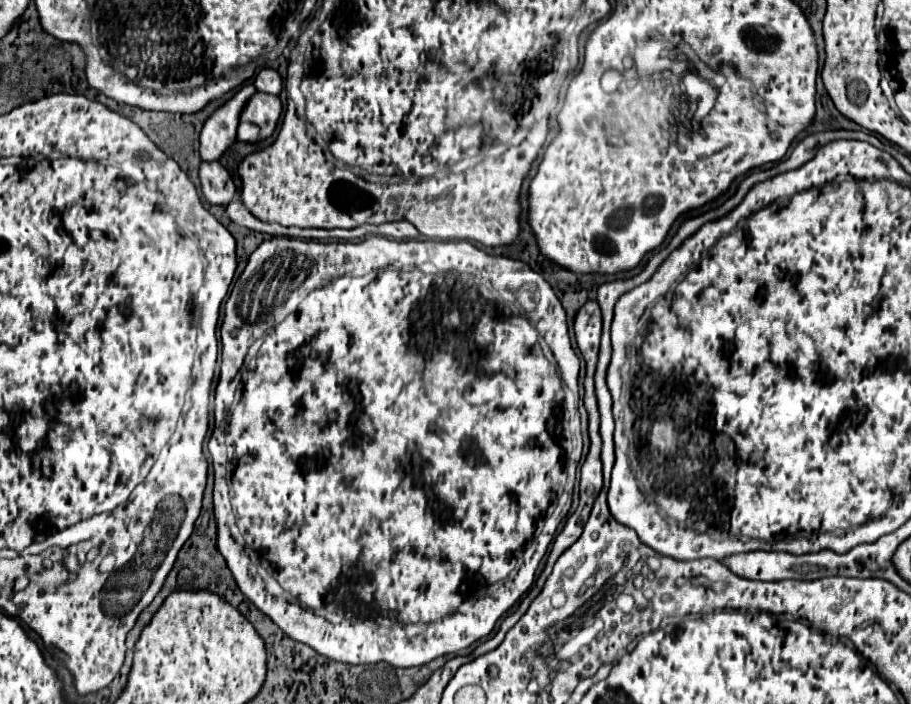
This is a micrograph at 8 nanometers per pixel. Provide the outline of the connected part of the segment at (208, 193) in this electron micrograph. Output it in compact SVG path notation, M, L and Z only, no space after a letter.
M205 162L199 164L199 180L203 196L209 204L227 206L235 198L235 184L229 172L219 162Z

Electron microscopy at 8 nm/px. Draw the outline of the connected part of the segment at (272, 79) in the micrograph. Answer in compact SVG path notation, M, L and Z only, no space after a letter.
M261 68L261 70L255 74L253 84L255 84L255 88L261 90L261 92L279 94L279 90L281 90L281 76L279 76L279 72L273 70L273 68Z

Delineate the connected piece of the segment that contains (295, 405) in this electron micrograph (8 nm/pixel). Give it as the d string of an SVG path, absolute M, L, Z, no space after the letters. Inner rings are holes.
M371 236L371 238L365 238L365 240L361 240L361 242L358 242L358 244L356 244L356 243L354 243L354 242L351 242L351 241L330 241L330 243L327 243L327 242L322 242L322 241L318 241L318 240L315 240L315 241L314 241L314 240L311 240L311 241L307 241L307 240L300 240L300 239L295 239L295 238L269 238L269 240L265 240L265 242L263 242L263 244L259 244L259 248L257 248L257 250L255 250L255 252L253 252L253 254L251 254L251 256L249 256L249 262L247 262L247 266L245 266L245 270L243 270L243 274L241 274L241 276L239 276L239 278L237 278L237 282L235 282L235 286L233 286L233 290L231 290L231 294L229 294L229 298L227 298L227 302L225 302L225 318L223 318L223 324L221 324L221 344L222 344L222 349L221 349L221 366L220 366L220 376L219 376L219 384L217 384L217 388L215 388L215 399L214 399L214 420L215 420L215 427L214 427L214 430L213 430L213 434L212 434L212 436L211 436L211 438L210 438L210 440L209 440L209 443L208 443L208 449L209 449L209 451L210 451L210 453L211 453L211 454L212 454L212 463L213 463L213 468L214 468L214 484L213 484L213 508L214 508L214 514L215 514L215 520L217 520L217 550L219 550L219 552L221 552L221 556L223 556L223 558L225 558L225 562L227 562L227 566L229 566L229 570L231 570L231 574L233 574L233 578L235 578L235 582L237 582L237 586L239 586L239 590L241 590L241 592L243 592L243 594L245 594L245 596L247 596L247 598L249 598L249 600L251 600L251 602L253 602L253 604L255 604L255 606L257 606L257 608L259 608L259 610L261 610L261 612L263 612L263 614L265 614L265 616L269 616L269 618L271 618L271 620L273 620L273 622L275 622L275 624L277 624L277 626L279 626L279 628L281 628L281 630L283 630L283 632L285 632L285 634L287 634L287 636L289 636L289 638L293 638L293 640L297 640L297 642L303 642L303 644L307 644L307 646L311 646L311 648L313 648L313 650L315 650L315 652L319 652L319 654L321 654L321 656L325 656L325 658L331 658L331 660L335 660L335 662L345 662L345 664L377 664L377 662L387 662L387 664L391 664L391 666L397 666L397 668L411 668L411 666L421 666L421 664L429 664L429 662L431 662L431 660L435 660L435 658L439 658L439 656L445 656L445 654L455 654L455 652L461 652L461 650L465 650L465 648L469 648L469 646L471 646L471 644L473 644L473 642L477 642L477 640L481 640L481 638L485 638L485 636L489 636L489 634L491 634L491 630L493 630L493 628L495 628L495 624L497 624L497 620L499 620L499 618L501 618L501 616L503 616L503 614L507 614L507 610L509 610L509 608L511 608L511 606L513 606L513 604L515 604L515 602L517 602L517 600L519 600L519 598L521 598L521 596L523 596L523 594L525 594L525 592L527 592L527 590L529 590L529 588L531 588L531 584L533 584L533 580L535 580L535 572L537 572L537 566L539 566L539 562L541 562L541 558L543 558L543 556L545 556L545 554L546 554L546 552L547 552L547 549L548 549L548 547L549 547L549 545L550 545L550 544L551 544L551 542L552 542L552 541L553 541L553 539L554 539L554 535L555 535L555 530L557 530L557 526L559 526L559 524L561 524L561 520L563 520L563 518L565 518L565 516L567 516L567 512L569 512L569 506L571 506L571 505L572 505L572 495L573 495L573 489L574 489L574 485L575 485L575 481L576 481L576 475L575 475L575 478L572 478L572 477L573 477L573 476L571 476L571 475L570 475L570 473L571 473L571 469L572 469L572 470L573 470L573 467L572 467L572 466L573 466L573 465L570 465L570 463L571 463L571 460L577 460L577 456L579 456L579 462L580 462L580 459L581 459L581 454L582 454L582 448L583 448L583 442L582 442L582 433L581 433L581 438L577 438L577 442L575 442L575 444L573 444L573 442L569 442L569 440L567 440L567 438L565 438L565 436L563 436L563 430L561 430L561 420L559 420L559 414L557 414L557 412L559 412L559 410L561 410L561 408L559 408L559 406L561 406L561 404L563 404L563 400L565 400L565 392L563 392L563 384L565 384L565 388L577 388L577 394L579 394L579 388L578 388L578 385L577 385L577 374L579 374L579 358L577 358L577 356L575 356L575 351L574 351L574 350L573 350L573 348L572 348L572 346L571 346L571 342L570 342L570 338L569 338L569 334L568 334L568 325L567 325L567 324L565 324L565 310L563 310L563 306L561 306L561 302L559 302L559 300L557 300L557 296L555 296L555 292L553 292L553 290L551 290L551 286L549 286L549 284L547 284L547 282L545 282L545 278L543 278L543 276L541 276L541 274L537 274L537 272L535 272L535 270L531 270L531 268L529 268L529 266L527 266L527 264L525 264L525 262L519 262L519 260L511 260L511 258L501 258L501 256L491 256L491 254L485 254L485 252L483 252L483 250L479 250L479 248L477 248L477 246L473 246L473 244L471 244L471 242L437 242L437 240L387 240L387 238L383 238L383 236ZM447 280L449 280L449 314L447 314ZM523 284L535 284L535 286L539 286L539 302L537 302L537 306L535 306L535 310L533 310L533 312L525 312L525 310L523 310L523 308L521 308L521 304L519 304L519 302L517 302L517 290L519 290L519 288L521 288L521 286L523 286ZM553 356L555 356L555 360L557 360L557 364L559 364L559 372L561 372L561 376L559 376L559 372L557 372L557 368L555 368L555 366L553 366L553 364L551 364L551 362L555 362L555 360L553 360ZM227 390L229 390L229 392L231 392L231 394L233 394L233 400L231 400L231 402L229 402L229 404L225 404L225 400L227 400L227 398L225 398L225 396L229 396L229 394L227 394ZM223 434L225 434L225 442L227 442L227 454L226 454L226 453L225 453L225 452L223 452L223 450L225 450L225 448L223 448L223 446L222 446L222 445L223 445L223 437L224 437L224 436L223 436ZM219 459L222 459L222 461L223 461L223 462L224 462L224 464L225 464L225 463L226 463L226 464L228 464L228 463L229 463L229 460L231 460L231 462L233 462L233 466L235 466L235 470L233 470L233 476L231 476L231 482L227 482L227 480L225 480L225 478L227 478L227 473L228 473L228 471L227 471L227 467L224 467L224 468L222 468L222 469L221 469L221 468L220 468L220 467L219 467L219 463L218 463L218 460L219 460ZM259 550L261 550L261 554L265 554L265 562L263 562L263 564L265 564L265 572L267 572L267 574L269 574L269 576L273 576L273 578L275 578L275 580L277 580L277 584L279 584L279 586L281 586L281 588L283 588L283 590L279 590L279 592L275 592L275 594L273 594L273 592L271 592L271 590L267 590L267 588L265 588L265 582L263 582L263 578L261 578L261 576L259 576L259 574L257 574L257 566L255 566L255 560L257 560L257 558L259 558L259 556L257 556L257 554L259 554ZM487 586L493 586L493 594L491 594L491 596L485 596L485 592L487 592Z

